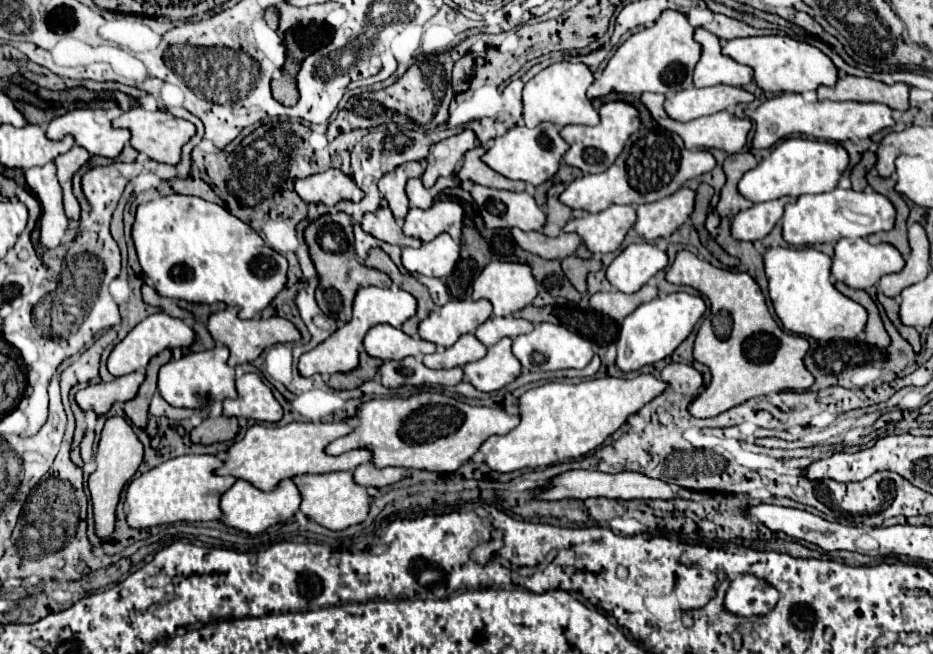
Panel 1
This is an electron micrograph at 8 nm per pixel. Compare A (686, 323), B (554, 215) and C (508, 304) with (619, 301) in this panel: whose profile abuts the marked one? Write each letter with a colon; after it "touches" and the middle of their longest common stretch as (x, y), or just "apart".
A: touches (639, 306)
B: apart
C: apart

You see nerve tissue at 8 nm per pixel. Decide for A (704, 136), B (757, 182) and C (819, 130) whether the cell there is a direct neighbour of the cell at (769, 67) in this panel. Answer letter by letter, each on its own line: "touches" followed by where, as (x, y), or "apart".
A: apart
B: apart
C: touches (789, 91)

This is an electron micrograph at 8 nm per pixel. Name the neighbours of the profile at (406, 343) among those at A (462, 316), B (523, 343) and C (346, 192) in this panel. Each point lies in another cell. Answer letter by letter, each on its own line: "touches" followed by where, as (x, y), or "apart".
A: touches (427, 340)
B: apart
C: apart

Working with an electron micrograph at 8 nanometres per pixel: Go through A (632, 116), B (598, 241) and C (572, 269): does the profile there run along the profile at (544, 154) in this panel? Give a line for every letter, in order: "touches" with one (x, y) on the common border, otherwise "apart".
A: touches (565, 142)
B: apart
C: apart

